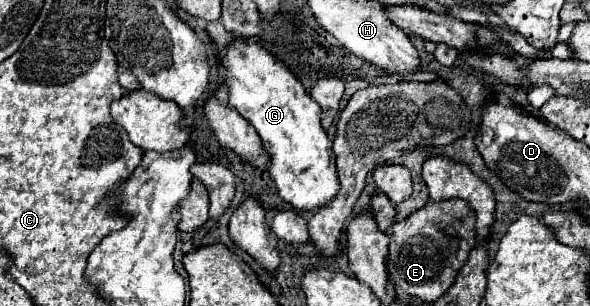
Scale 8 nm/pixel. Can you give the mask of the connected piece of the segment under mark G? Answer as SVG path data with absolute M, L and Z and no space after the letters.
M234 37L226 51L220 55L220 65L226 69L224 85L228 87L228 103L234 107L260 135L264 151L268 153L268 173L274 179L278 193L284 201L292 203L298 211L310 211L330 201L332 195L338 193L336 181L336 163L332 153L332 141L320 125L320 105L312 101L306 93L304 85L296 79L296 75L284 65L284 61L276 59L270 51L266 51L260 43L250 43L246 37Z

